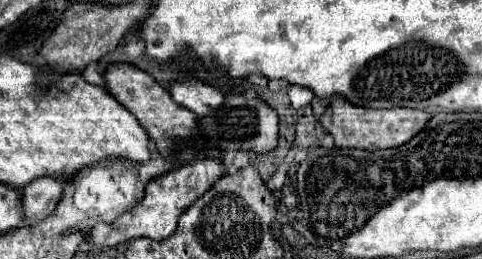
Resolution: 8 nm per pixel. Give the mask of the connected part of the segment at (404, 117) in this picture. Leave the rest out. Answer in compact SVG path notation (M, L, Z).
M332 97L330 107L324 111L320 117L322 127L334 137L336 147L352 147L352 149L390 149L390 147L400 147L408 143L414 135L418 135L426 123L430 121L430 115L420 109L366 109L366 107L356 107L350 105L344 97Z

